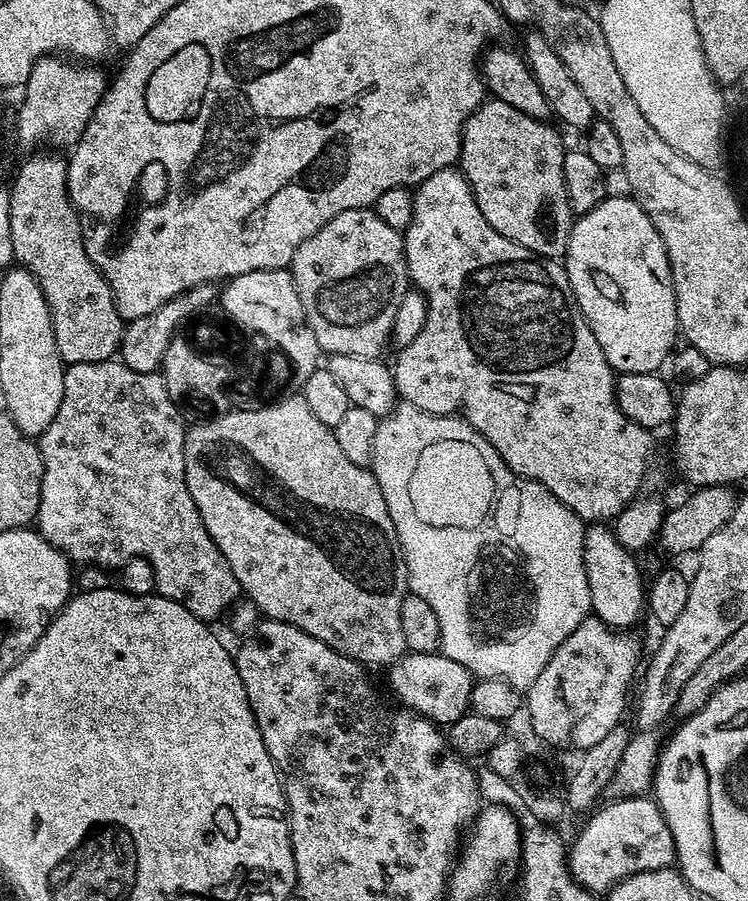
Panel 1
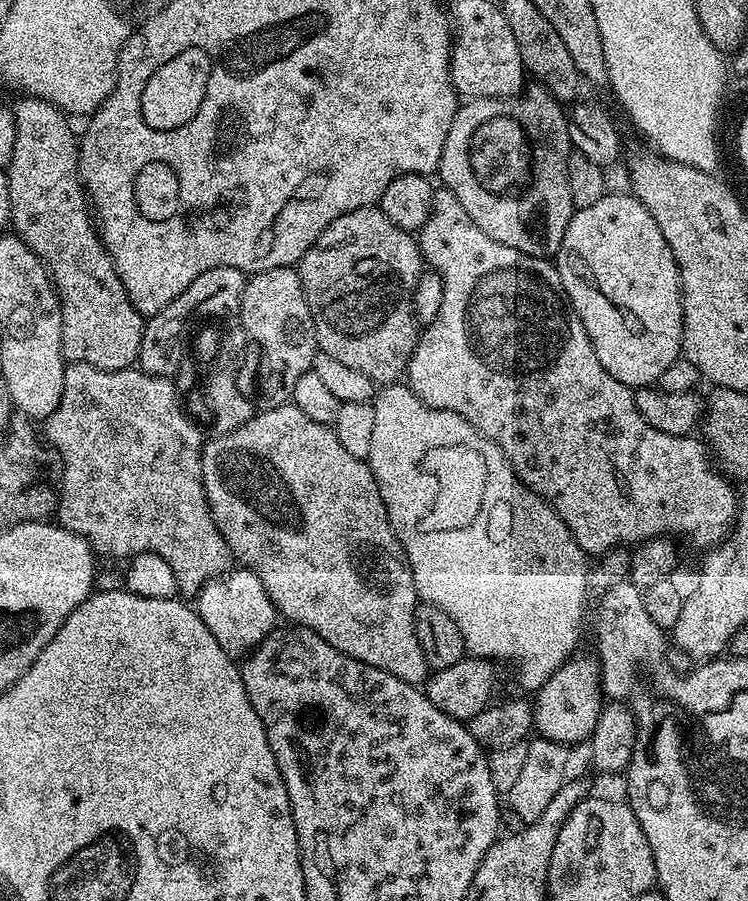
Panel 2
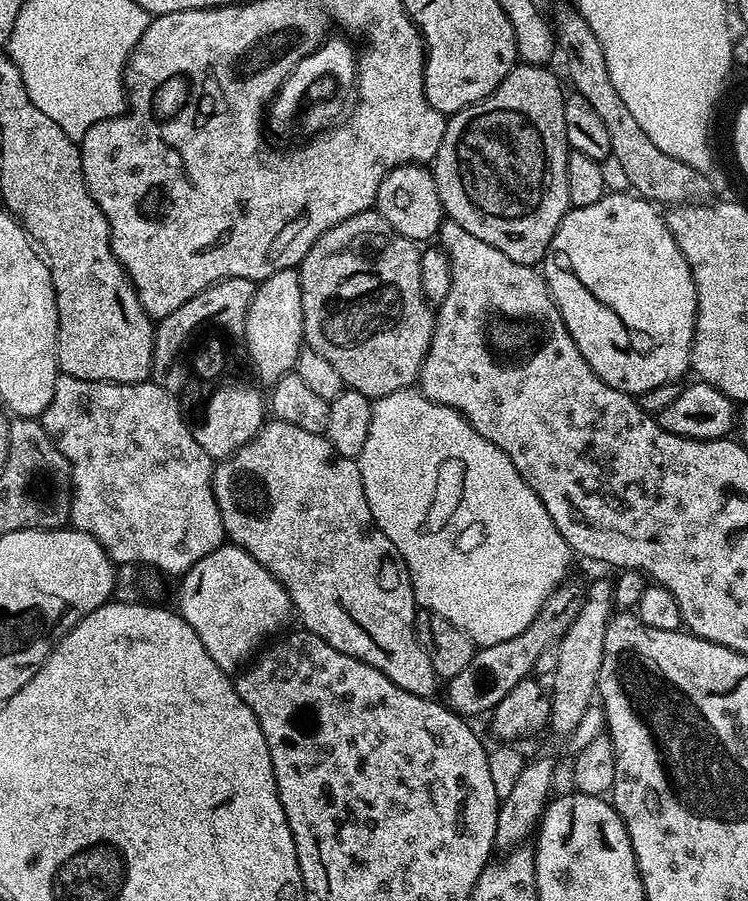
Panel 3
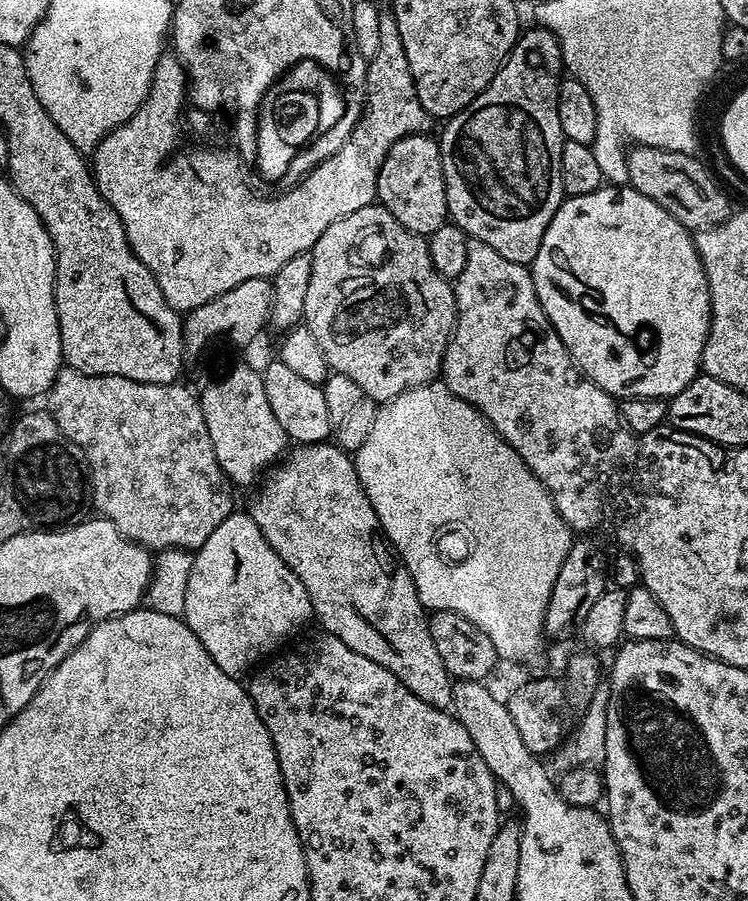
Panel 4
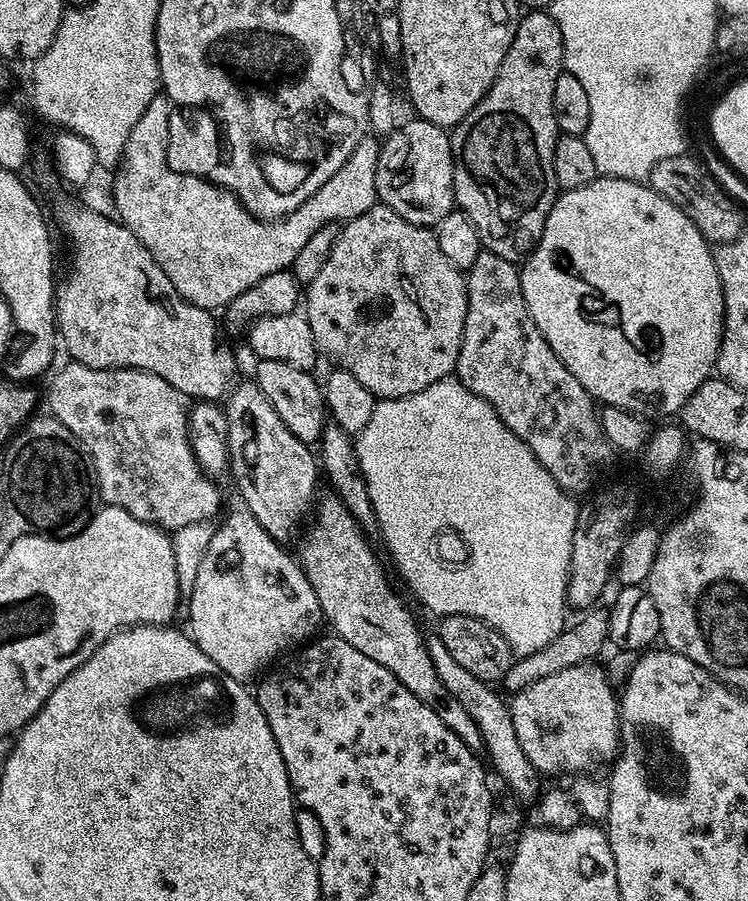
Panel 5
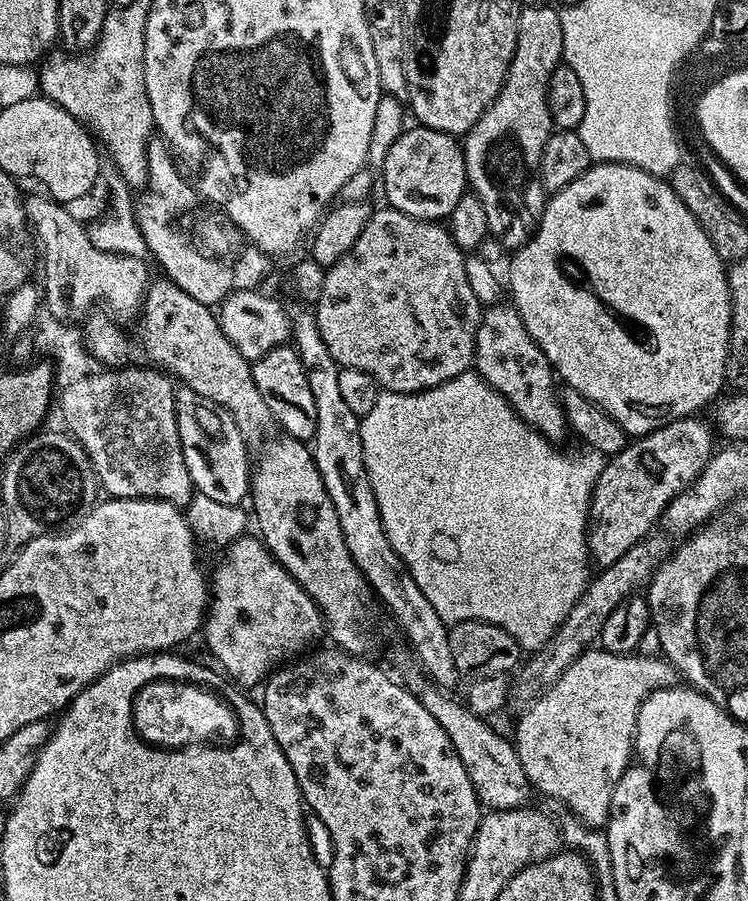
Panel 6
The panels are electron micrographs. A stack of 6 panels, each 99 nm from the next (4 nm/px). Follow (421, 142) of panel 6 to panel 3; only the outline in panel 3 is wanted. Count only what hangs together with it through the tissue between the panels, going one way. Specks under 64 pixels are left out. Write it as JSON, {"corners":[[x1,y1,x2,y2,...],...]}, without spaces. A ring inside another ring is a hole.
{"corners":[[420,162,400,164,390,169,386,178,382,178,382,186,378,186,374,208,382,218,386,218,386,222,390,222,395,232,413,242,428,240,431,236,433,239,446,219,432,169]]}

